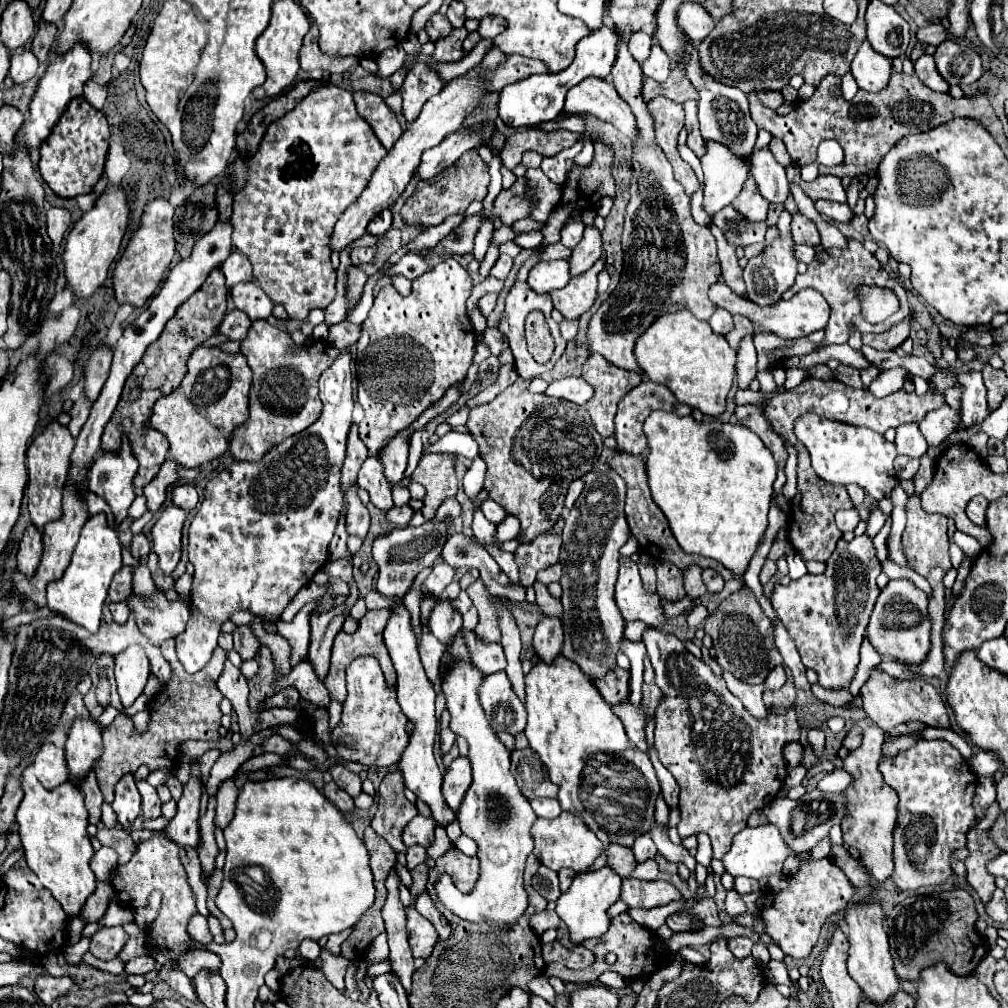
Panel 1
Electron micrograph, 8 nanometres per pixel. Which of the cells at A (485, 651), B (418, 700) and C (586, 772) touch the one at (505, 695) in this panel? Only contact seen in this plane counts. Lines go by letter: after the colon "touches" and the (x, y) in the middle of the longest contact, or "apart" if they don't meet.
A: touches (495, 671)
B: apart
C: touches (527, 715)

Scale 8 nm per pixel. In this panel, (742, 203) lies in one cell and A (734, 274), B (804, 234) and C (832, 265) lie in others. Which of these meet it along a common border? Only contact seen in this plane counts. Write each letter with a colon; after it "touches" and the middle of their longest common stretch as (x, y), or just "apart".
A: apart
B: apart
C: apart

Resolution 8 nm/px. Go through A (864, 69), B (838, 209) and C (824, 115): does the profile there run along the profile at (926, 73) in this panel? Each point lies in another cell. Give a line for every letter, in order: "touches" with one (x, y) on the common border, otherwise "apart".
A: apart
B: apart
C: touches (927, 85)

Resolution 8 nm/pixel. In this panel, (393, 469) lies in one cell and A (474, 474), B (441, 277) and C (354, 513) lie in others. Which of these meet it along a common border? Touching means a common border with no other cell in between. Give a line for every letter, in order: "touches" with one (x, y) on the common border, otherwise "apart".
A: apart
B: touches (388, 440)
C: apart

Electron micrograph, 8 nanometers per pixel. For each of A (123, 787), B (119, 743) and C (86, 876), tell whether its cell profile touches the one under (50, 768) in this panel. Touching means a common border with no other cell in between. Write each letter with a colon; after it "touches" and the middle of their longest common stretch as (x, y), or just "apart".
A: apart
B: apart
C: touches (42, 784)

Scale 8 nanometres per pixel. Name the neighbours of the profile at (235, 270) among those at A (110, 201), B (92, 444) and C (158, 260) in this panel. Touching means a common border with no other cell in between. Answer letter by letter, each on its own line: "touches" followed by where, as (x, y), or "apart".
A: apart
B: touches (226, 258)
C: apart

